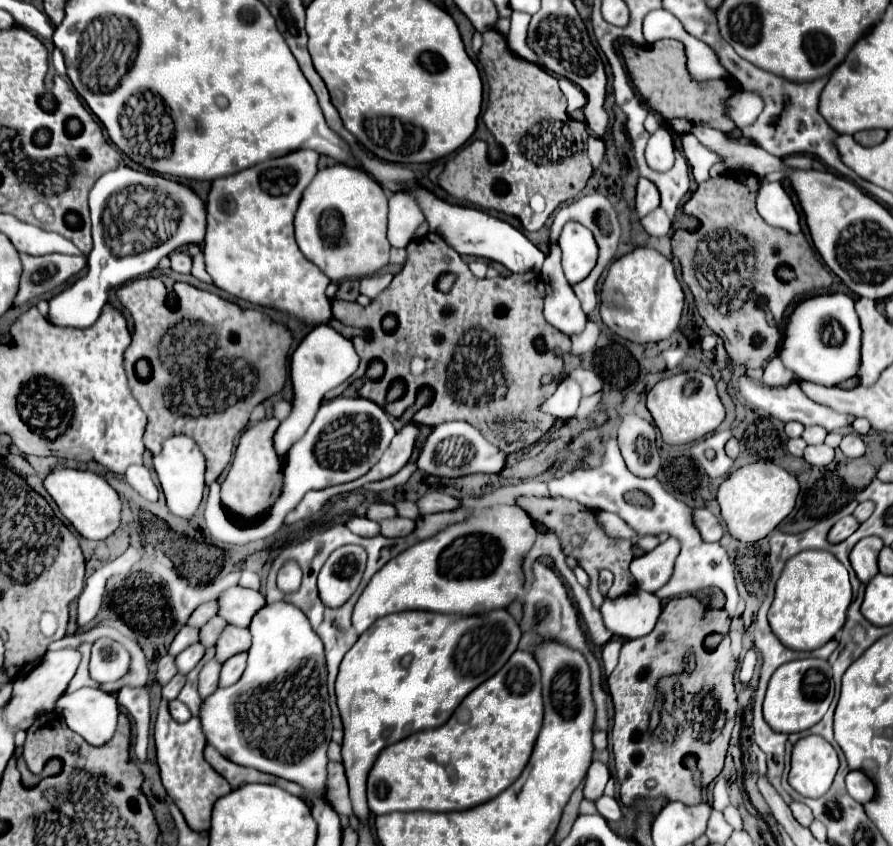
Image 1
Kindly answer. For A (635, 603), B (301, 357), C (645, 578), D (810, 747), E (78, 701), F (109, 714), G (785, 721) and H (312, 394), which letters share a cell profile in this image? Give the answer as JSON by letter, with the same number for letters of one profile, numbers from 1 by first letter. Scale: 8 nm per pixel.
{"A":1,"B":2,"C":3,"D":4,"E":5,"F":5,"G":6,"H":2}

